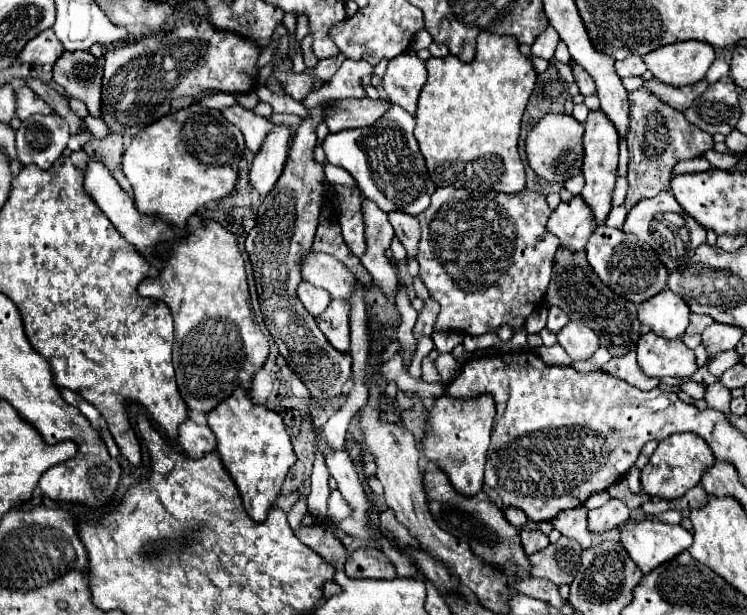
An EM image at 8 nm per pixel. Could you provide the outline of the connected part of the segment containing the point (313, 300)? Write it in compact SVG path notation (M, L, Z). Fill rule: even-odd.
M307 281L299 283L297 295L299 295L299 299L303 301L305 309L307 309L313 317L319 317L321 311L325 311L325 307L327 307L329 301L331 301L331 295L327 295L327 291L321 291L319 287L315 287L315 285L307 283Z

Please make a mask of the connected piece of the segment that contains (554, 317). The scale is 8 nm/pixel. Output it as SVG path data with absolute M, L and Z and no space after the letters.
M549 307L549 319L547 319L547 329L557 333L561 327L565 327L567 323L567 315L563 315L563 311L559 311L559 307Z

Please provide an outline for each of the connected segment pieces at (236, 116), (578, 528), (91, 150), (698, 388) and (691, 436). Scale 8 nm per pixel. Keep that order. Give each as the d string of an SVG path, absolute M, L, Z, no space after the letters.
M239 103L221 109L221 113L227 117L229 123L233 123L235 127L241 129L241 133L245 135L247 149L251 149L253 153L257 153L261 149L263 139L273 129L273 123L269 123L269 119L253 113L251 109L241 107Z
M585 505L559 513L551 523L563 535L579 541L583 545L583 549L591 547L591 531L587 527L587 507Z
M109 135L107 139L99 141L99 139L93 139L89 143L89 147L85 147L85 151L89 155L97 155L101 157L101 161L113 171L121 165L121 157L123 157L123 143L121 143L121 135Z
M685 381L685 383L679 385L679 389L685 391L693 399L703 399L703 395L705 395L705 385L703 383L695 383L695 381Z
M683 433L683 435L669 435L667 439L659 441L655 453L651 455L649 463L641 469L641 489L643 493L659 499L679 499L689 489L701 483L701 477L707 467L715 463L713 451L699 439L695 433Z

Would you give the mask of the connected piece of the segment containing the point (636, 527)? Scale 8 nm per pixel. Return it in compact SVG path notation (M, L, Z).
M655 517L651 519L629 519L627 523L619 525L619 543L623 545L623 549L627 551L627 555L635 561L635 565L647 573L647 571L653 571L657 565L673 559L675 555L679 555L681 551L685 551L691 543L693 543L693 535L689 531L685 531L681 525L669 525L669 523L663 523Z

